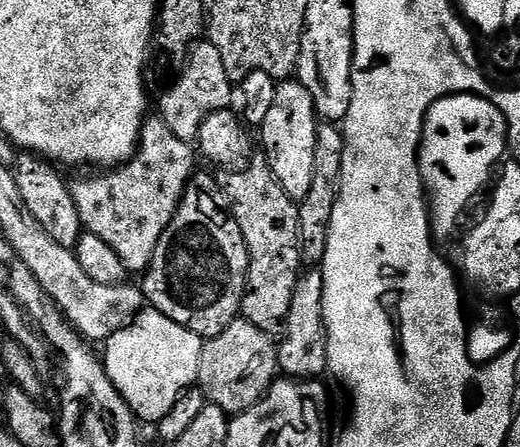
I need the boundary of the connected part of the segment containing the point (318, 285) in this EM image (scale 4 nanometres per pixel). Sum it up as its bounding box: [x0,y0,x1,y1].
[276,268,326,380]

